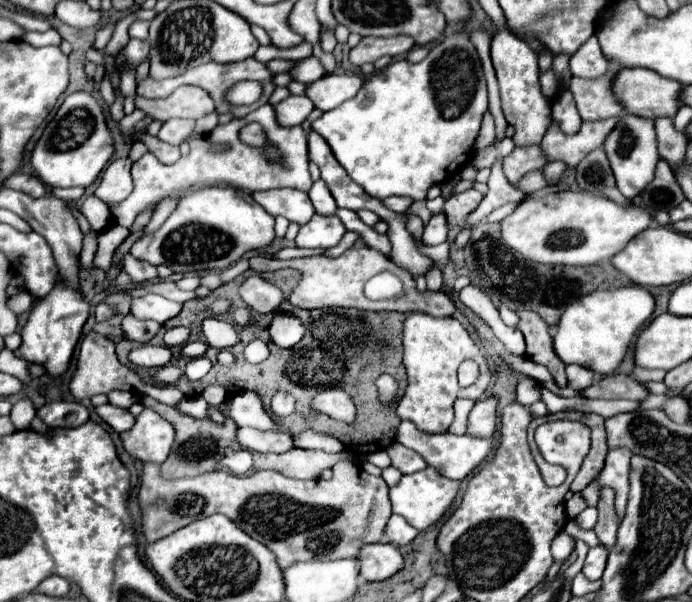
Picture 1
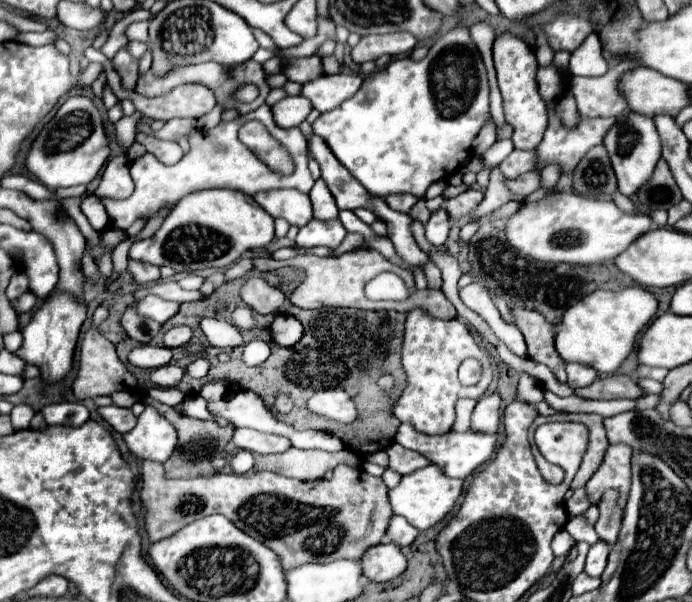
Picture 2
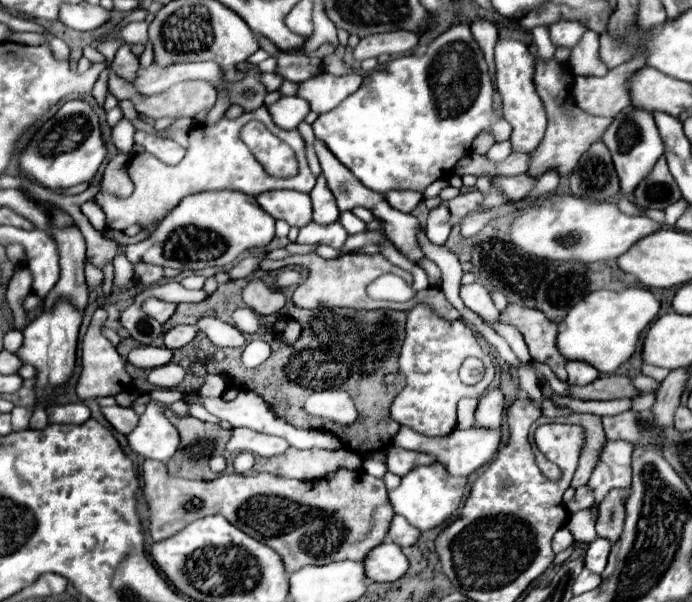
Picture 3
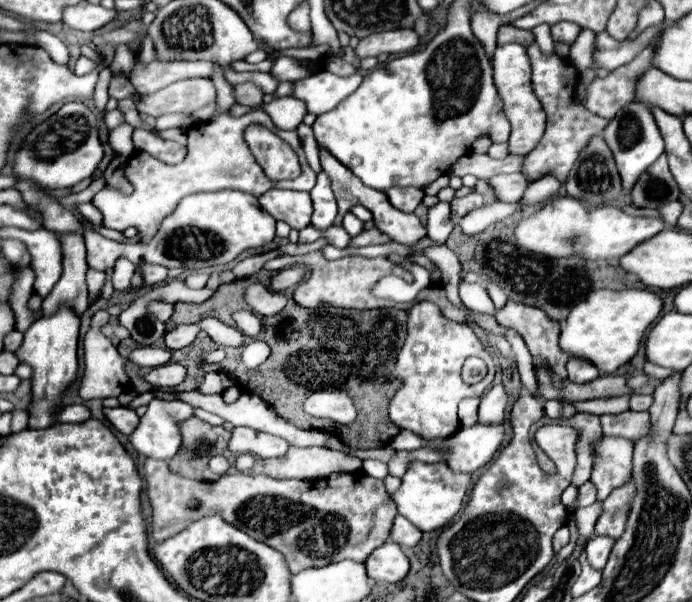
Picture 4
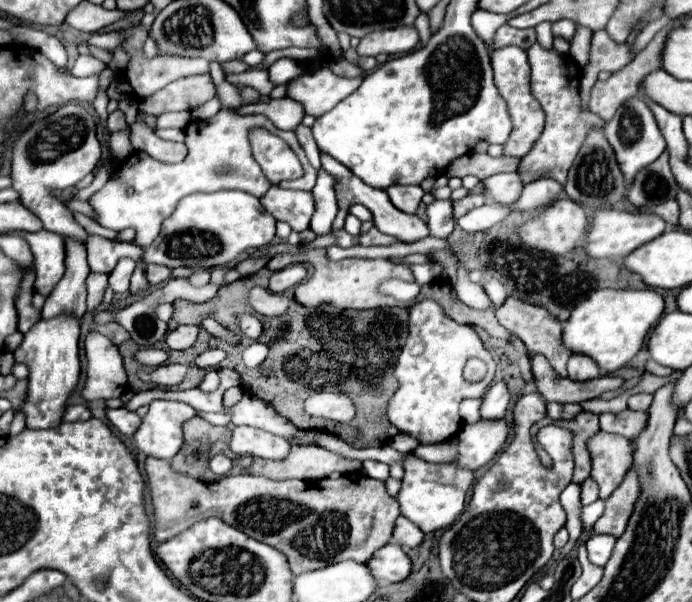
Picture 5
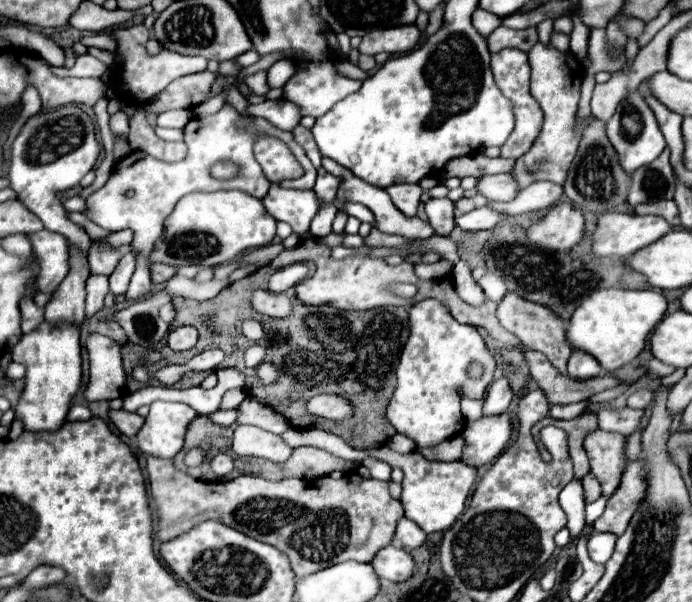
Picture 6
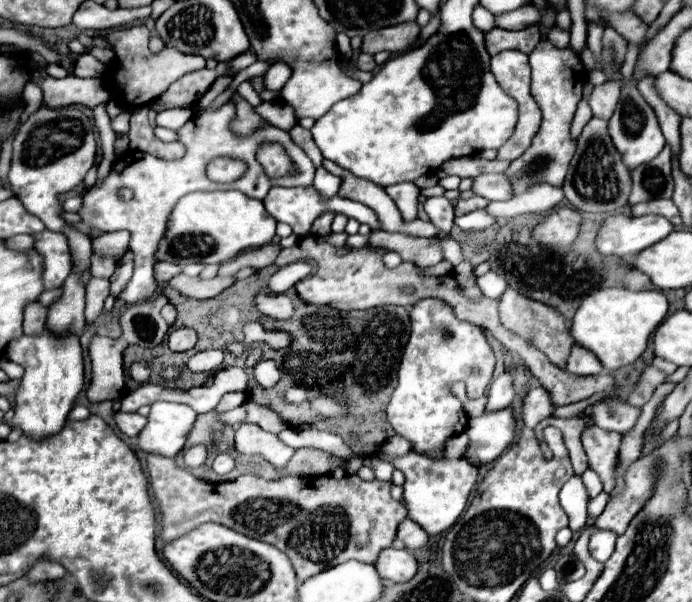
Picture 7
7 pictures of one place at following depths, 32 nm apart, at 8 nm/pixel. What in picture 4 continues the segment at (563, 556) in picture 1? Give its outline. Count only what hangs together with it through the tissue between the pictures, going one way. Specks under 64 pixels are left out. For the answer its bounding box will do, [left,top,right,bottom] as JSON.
[554,526,570,552]

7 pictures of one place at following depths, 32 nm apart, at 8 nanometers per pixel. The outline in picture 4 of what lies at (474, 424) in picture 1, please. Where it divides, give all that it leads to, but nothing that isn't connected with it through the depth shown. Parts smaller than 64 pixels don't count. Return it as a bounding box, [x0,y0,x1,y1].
[478,384,508,424]

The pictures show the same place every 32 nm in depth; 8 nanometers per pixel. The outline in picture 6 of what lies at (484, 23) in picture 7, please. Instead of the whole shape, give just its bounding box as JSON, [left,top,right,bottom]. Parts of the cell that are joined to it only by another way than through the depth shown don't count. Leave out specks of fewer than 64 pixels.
[472,8,502,38]

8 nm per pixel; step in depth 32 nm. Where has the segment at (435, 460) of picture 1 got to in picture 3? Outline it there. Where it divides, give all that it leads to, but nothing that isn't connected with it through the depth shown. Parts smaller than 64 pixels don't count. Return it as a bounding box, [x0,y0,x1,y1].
[394,428,500,476]

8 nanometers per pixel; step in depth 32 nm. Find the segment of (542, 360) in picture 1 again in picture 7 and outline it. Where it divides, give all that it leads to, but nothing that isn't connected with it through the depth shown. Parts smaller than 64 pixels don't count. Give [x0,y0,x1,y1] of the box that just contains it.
[498,288,572,370]

